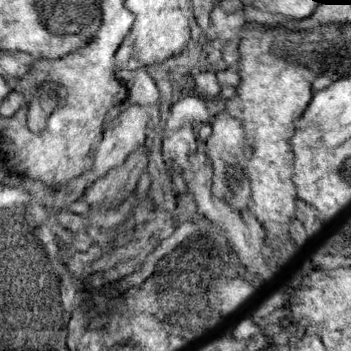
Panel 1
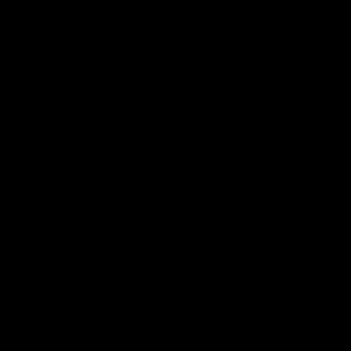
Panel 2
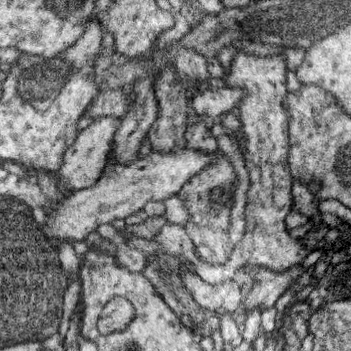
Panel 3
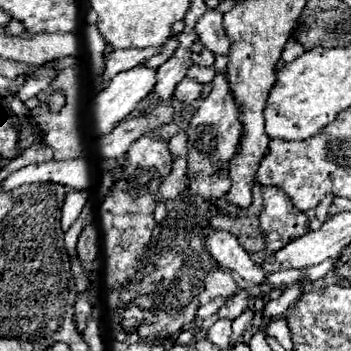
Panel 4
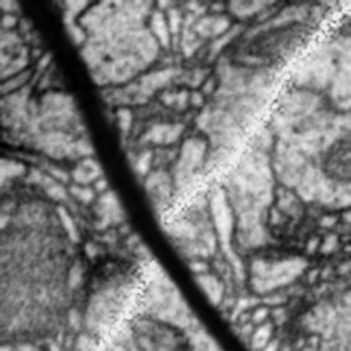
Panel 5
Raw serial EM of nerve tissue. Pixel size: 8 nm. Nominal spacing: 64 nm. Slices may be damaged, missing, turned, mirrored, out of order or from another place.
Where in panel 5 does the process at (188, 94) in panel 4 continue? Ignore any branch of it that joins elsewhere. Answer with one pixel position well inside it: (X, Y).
(177, 99)

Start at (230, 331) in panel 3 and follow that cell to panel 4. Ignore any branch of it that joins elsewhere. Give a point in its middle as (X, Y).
(206, 348)

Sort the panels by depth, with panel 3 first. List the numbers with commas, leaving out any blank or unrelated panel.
3, 5, 1, 4

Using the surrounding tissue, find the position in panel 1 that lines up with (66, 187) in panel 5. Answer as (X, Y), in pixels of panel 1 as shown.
(46, 212)

